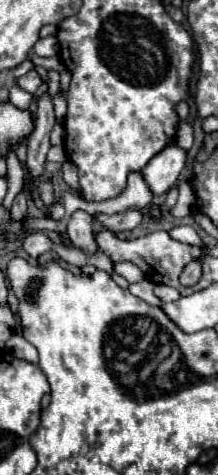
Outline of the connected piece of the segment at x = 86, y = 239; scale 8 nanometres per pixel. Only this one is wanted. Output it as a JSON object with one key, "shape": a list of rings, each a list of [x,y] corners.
{"shape":[[[74,211],[68,221],[68,233],[66,233],[68,239],[86,253],[98,251],[98,245],[92,235],[92,221],[94,221],[94,217],[86,211]]]}

